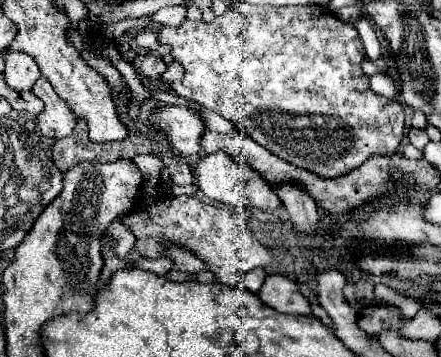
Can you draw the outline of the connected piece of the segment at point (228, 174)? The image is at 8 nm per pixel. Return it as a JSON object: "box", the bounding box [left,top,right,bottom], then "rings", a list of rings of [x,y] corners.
{"box":[195,152,281,212],"rings":[[[225,152],[203,156],[195,166],[195,180],[197,180],[197,186],[203,190],[203,194],[213,202],[221,202],[227,206],[237,206],[237,208],[253,206],[265,212],[273,212],[281,206],[281,200],[277,198],[277,194],[269,188],[269,184],[261,180],[261,176],[257,176],[257,172],[249,168],[241,168],[235,160],[229,160]]]}

